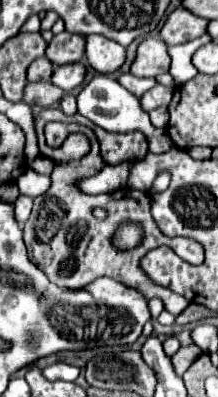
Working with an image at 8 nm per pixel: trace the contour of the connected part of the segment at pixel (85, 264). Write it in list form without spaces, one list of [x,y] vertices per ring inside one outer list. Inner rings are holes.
[[[53,123],[53,133],[57,133],[59,141],[61,141],[61,137],[67,137],[69,133],[77,133],[77,131],[85,133],[91,139],[91,151],[79,161],[55,163],[55,169],[51,173],[51,187],[45,195],[35,199],[31,217],[29,217],[29,221],[25,223],[25,229],[23,229],[23,239],[25,239],[25,245],[27,245],[29,261],[35,263],[43,273],[47,273],[49,279],[53,283],[57,283],[59,287],[79,289],[79,287],[85,287],[87,283],[95,281],[97,277],[111,277],[115,281],[127,283],[129,287],[135,287],[147,299],[161,297],[163,303],[165,303],[165,309],[171,311],[173,315],[179,315],[183,309],[187,309],[189,301],[183,295],[173,293],[169,287],[155,283],[141,269],[143,253],[147,253],[149,249],[155,249],[159,245],[169,243],[169,239],[165,235],[161,235],[161,231],[155,225],[155,219],[149,213],[151,211],[149,193],[137,191],[137,189],[131,189],[131,187],[123,187],[123,189],[107,193],[107,195],[85,195],[77,187],[77,181],[85,179],[85,177],[93,177],[105,167],[105,161],[99,153],[97,137],[95,137],[93,129],[89,129],[85,125]],[[95,207],[105,209],[107,217],[95,219],[93,213],[91,213]],[[123,219],[139,221],[141,227],[145,227],[145,241],[143,241],[141,247],[131,251],[131,255],[119,255],[119,251],[115,251],[115,247],[111,247],[111,231],[115,231],[115,227],[119,227],[119,223]]]

